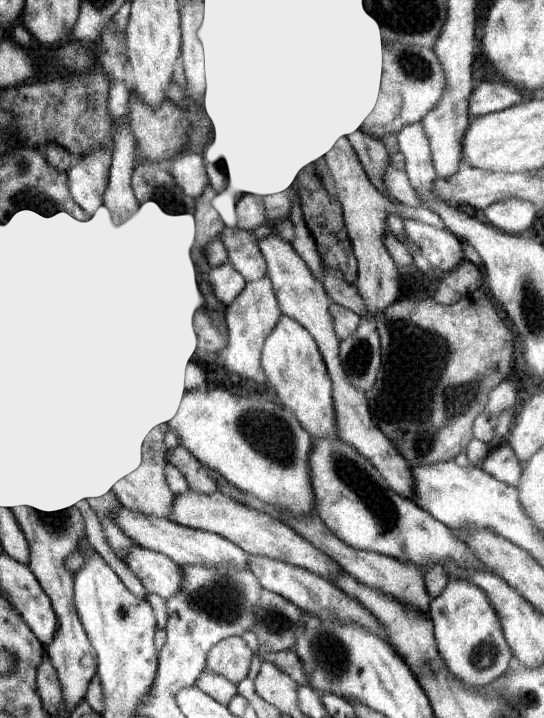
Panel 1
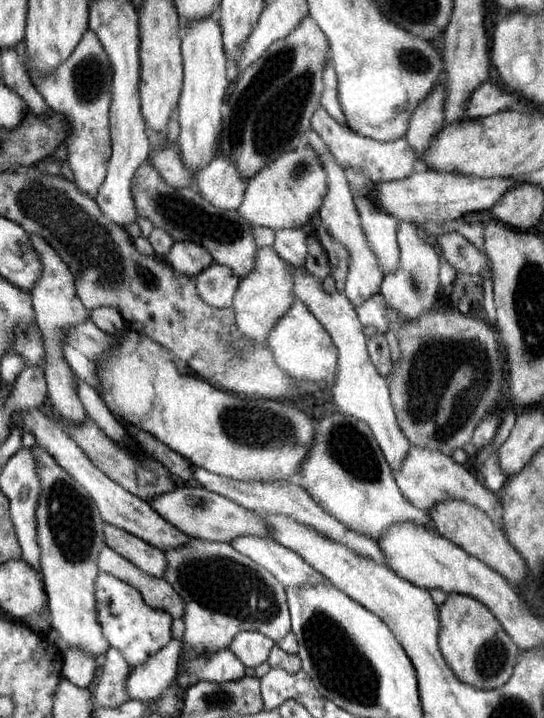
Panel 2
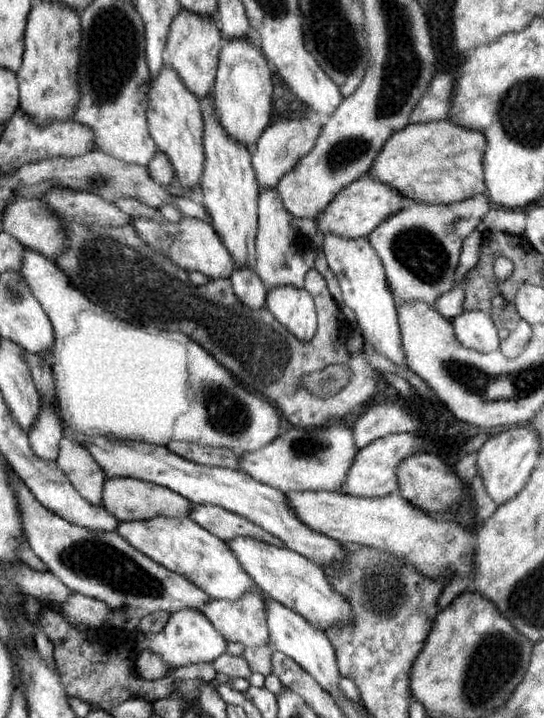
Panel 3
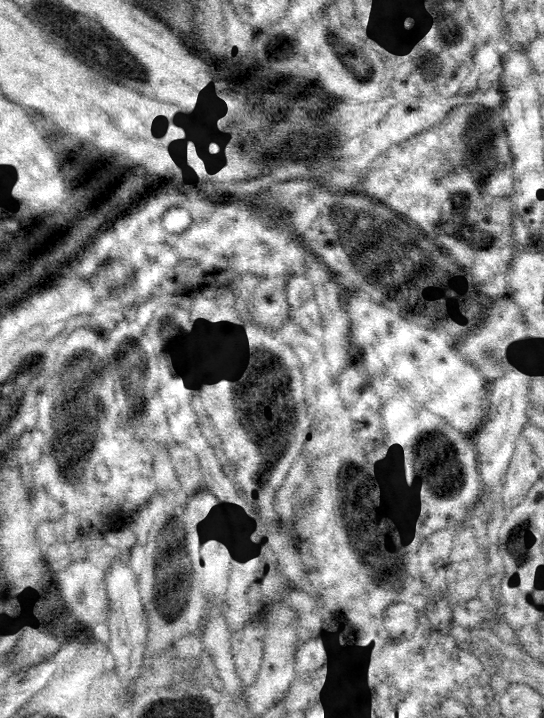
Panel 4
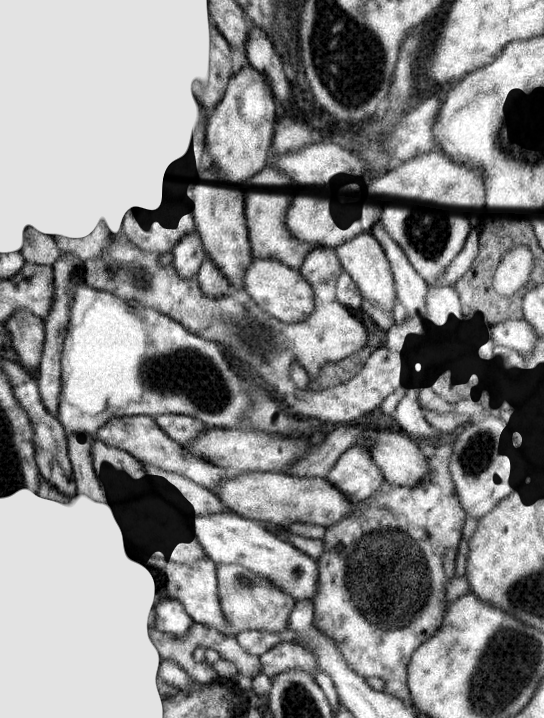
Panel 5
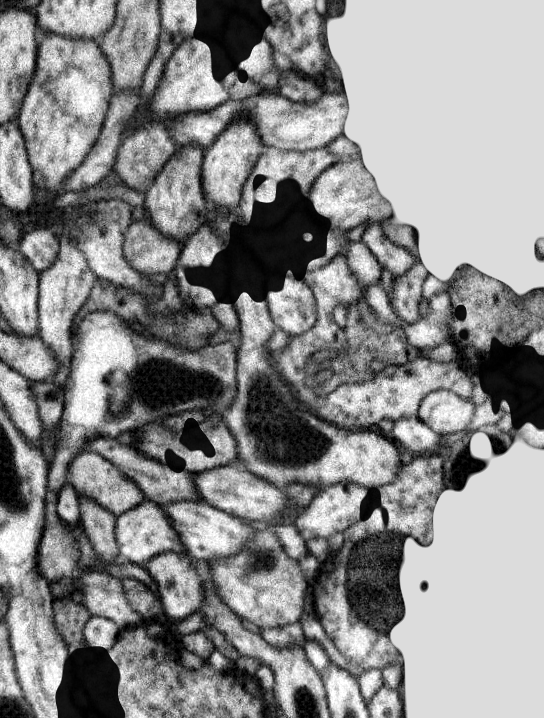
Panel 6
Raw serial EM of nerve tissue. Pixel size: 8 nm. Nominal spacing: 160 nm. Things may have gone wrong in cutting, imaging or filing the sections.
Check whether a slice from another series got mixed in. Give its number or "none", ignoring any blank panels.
4

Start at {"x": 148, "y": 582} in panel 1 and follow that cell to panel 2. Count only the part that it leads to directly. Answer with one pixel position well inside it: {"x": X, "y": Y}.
{"x": 150, "y": 559}

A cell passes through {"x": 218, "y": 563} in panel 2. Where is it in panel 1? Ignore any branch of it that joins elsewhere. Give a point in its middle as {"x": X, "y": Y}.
{"x": 215, "y": 602}

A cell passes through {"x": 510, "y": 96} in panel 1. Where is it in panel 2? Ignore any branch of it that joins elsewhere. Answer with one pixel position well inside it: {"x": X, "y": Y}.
{"x": 488, "y": 100}

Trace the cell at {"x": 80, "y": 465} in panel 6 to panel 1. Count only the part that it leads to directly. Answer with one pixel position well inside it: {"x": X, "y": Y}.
{"x": 257, "y": 533}

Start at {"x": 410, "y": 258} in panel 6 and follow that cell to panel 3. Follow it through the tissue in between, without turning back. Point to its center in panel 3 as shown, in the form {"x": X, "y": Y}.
{"x": 488, "y": 389}

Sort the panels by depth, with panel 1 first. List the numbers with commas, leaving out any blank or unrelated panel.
1, 2, 3, 5, 6

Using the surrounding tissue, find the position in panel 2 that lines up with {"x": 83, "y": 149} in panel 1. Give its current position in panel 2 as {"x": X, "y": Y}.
{"x": 78, "y": 147}

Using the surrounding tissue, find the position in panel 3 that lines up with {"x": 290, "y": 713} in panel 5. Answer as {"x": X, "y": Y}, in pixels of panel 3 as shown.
{"x": 291, "y": 714}

